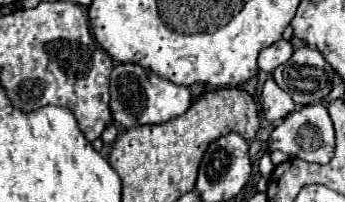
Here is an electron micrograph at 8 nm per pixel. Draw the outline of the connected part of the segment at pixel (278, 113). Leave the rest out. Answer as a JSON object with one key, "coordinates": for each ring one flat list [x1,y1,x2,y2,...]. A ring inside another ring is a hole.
{"coordinates":[[267,79,263,85,261,105,263,105,265,119,271,123,279,123,281,119,285,119,295,109,293,99,273,79]]}

